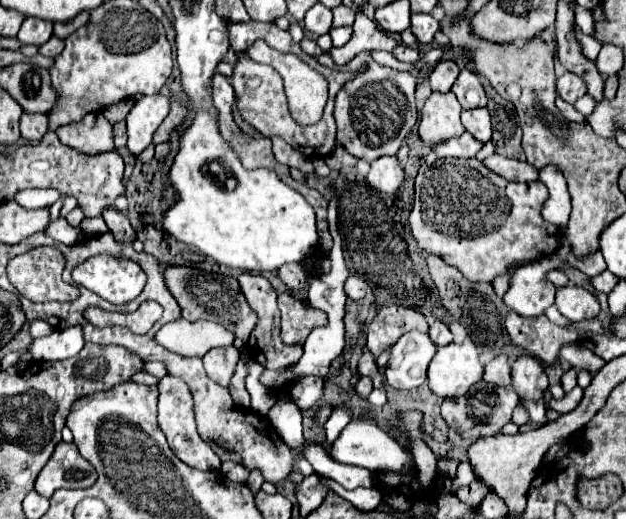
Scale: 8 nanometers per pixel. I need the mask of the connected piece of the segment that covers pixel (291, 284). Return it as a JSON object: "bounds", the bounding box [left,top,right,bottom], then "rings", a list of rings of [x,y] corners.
{"bounds":[279,263,309,293],"rings":[[[291,263],[291,265],[283,265],[283,267],[279,269],[279,277],[287,283],[287,287],[289,287],[291,291],[299,293],[301,289],[307,287],[309,273],[307,273],[303,267],[299,267],[297,263]]]}

